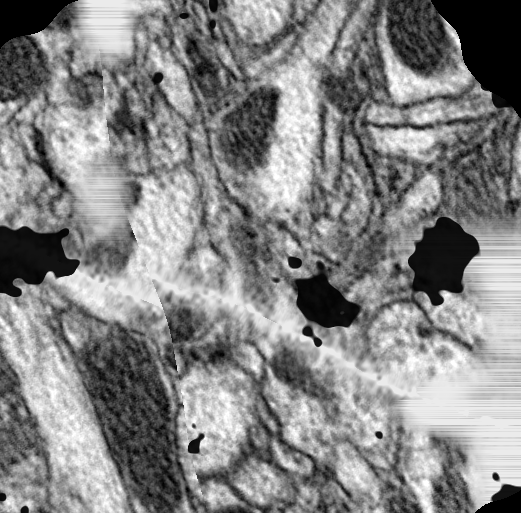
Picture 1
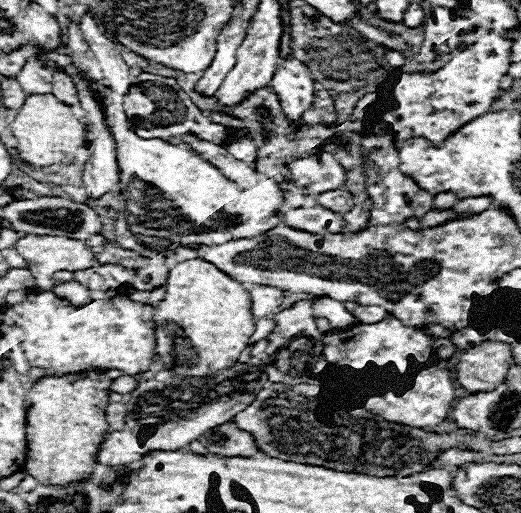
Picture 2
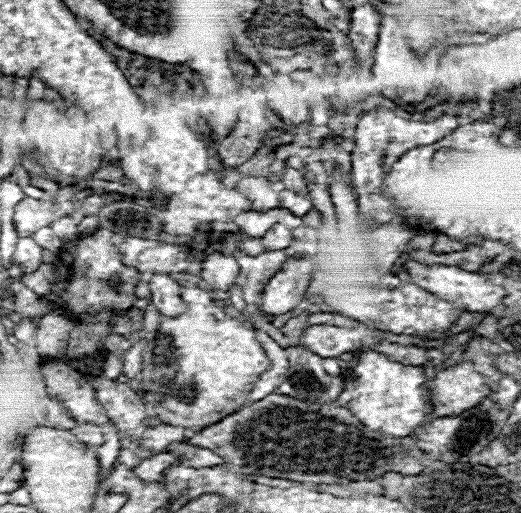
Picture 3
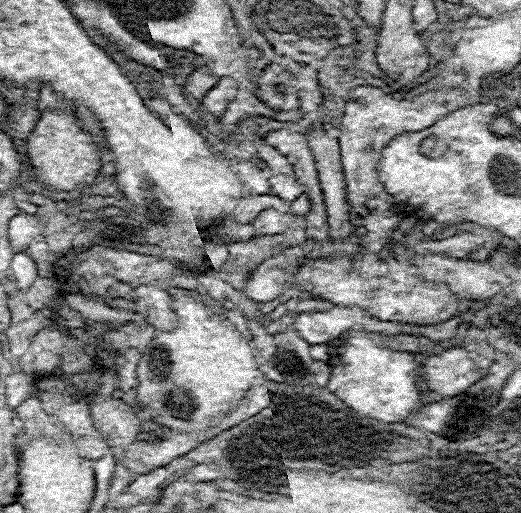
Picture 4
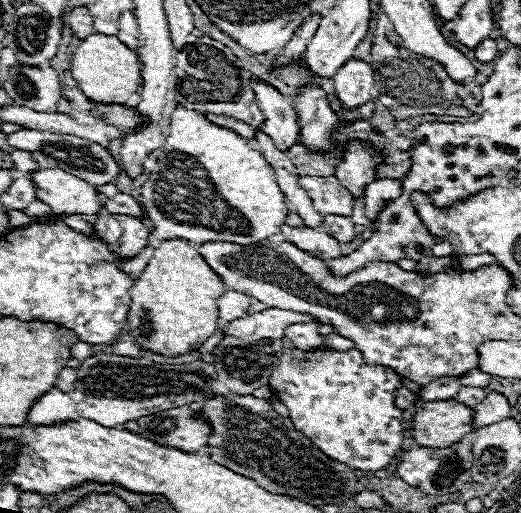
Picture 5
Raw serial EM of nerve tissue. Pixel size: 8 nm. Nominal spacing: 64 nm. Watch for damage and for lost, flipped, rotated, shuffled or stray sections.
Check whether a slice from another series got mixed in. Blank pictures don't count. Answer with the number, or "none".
none

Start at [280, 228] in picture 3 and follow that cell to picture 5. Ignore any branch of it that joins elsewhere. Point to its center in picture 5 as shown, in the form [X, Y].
[311, 241]

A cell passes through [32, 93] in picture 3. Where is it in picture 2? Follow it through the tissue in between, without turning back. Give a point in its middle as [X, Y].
[35, 79]

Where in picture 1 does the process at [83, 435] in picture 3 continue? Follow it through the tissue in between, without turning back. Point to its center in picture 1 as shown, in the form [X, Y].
[26, 217]

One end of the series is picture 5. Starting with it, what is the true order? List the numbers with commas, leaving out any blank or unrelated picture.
5, 2, 1, 4, 3

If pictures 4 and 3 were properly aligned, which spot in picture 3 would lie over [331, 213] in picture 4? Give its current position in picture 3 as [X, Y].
[342, 226]

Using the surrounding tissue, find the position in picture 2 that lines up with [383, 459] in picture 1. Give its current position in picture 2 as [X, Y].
[520, 252]

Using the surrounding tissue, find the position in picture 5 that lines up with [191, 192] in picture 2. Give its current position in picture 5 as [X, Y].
[226, 170]

